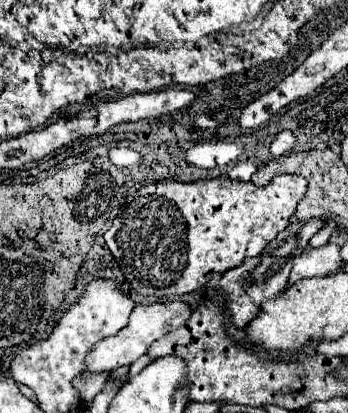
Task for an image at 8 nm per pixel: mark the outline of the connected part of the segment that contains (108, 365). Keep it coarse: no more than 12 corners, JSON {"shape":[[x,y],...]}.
{"shape":[[180,301],[134,307],[120,333],[98,341],[82,373],[130,367],[184,325]]}

